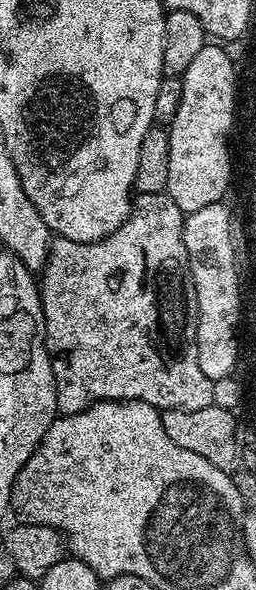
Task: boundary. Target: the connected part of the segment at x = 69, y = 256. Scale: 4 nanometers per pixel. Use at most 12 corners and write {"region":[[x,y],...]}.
{"region":[[137,193],[39,273],[58,414],[199,411],[185,214]]}

